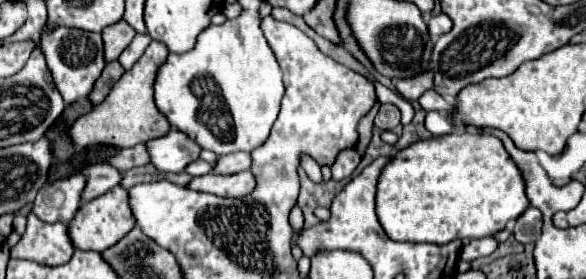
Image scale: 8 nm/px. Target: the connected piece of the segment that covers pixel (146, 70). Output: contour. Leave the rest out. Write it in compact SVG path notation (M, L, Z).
M152 41L144 55L136 61L136 65L126 71L112 87L112 91L106 95L106 99L96 105L88 115L78 117L72 127L68 129L68 137L72 139L72 143L76 147L88 147L88 145L112 145L118 149L124 147L134 147L138 143L146 143L152 141L156 137L162 137L164 133L168 133L170 125L166 121L166 117L156 109L154 105L154 77L156 77L156 69L164 63L168 55L166 45L160 45L158 41Z

